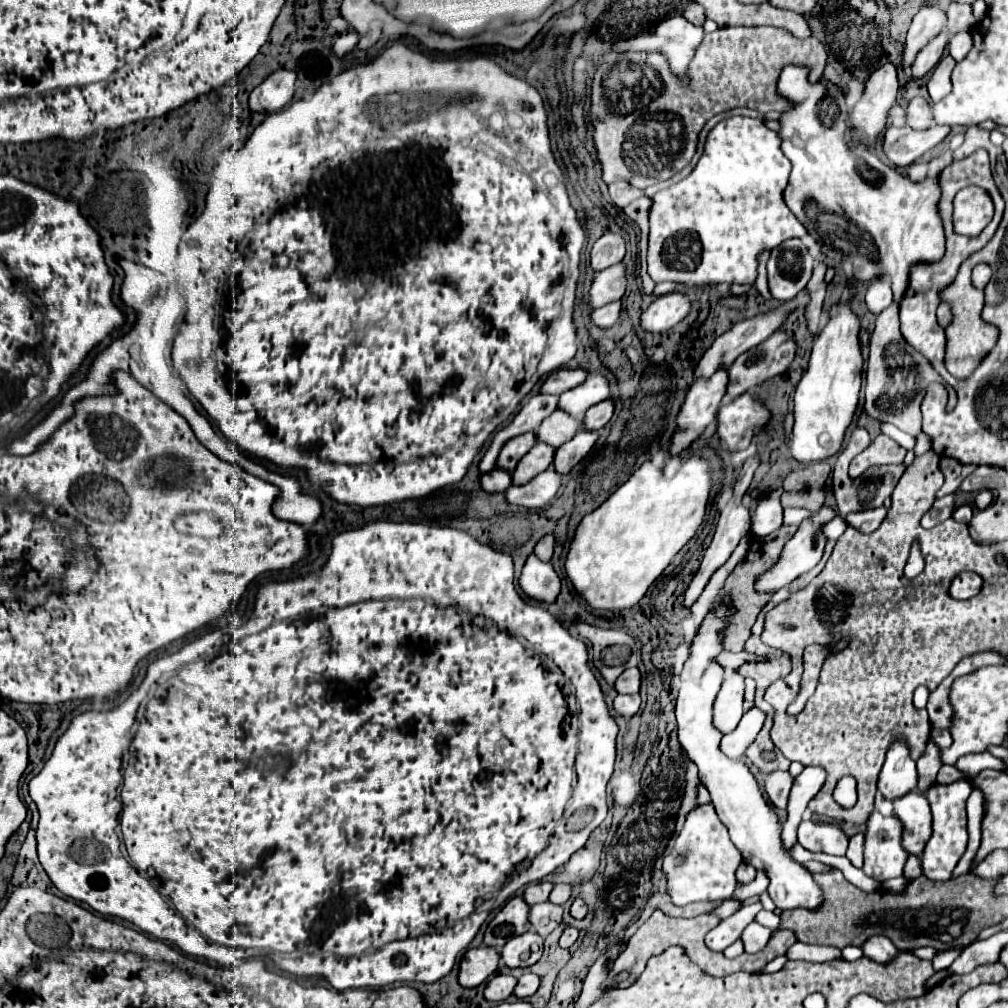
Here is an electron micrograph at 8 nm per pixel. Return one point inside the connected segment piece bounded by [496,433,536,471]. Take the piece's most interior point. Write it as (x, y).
(516, 448)

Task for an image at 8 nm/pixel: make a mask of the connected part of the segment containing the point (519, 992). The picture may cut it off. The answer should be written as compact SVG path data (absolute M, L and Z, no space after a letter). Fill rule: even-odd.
M526 973L526 975L522 975L522 977L518 979L518 983L516 983L512 995L514 995L516 999L528 999L530 995L536 993L538 985L540 985L538 975L534 975L534 973Z

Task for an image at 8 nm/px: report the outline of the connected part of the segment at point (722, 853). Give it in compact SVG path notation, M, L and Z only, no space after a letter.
M698 805L686 815L680 835L672 837L664 853L662 873L666 875L666 891L674 905L684 907L696 901L724 901L736 889L736 869L742 863L742 853L734 847L726 833L726 825L718 821L714 805Z

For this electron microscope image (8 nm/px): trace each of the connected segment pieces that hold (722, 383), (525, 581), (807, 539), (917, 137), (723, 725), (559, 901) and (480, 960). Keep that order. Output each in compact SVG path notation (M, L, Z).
M718 371L708 379L696 379L676 415L676 431L670 437L670 457L688 449L698 435L716 419L716 411L726 393L726 371Z
M536 555L526 559L518 583L528 597L544 603L554 603L560 593L560 577L550 563L542 563Z
M822 507L812 521L804 521L798 531L794 533L794 537L790 537L790 541L786 541L786 547L782 547L782 557L778 557L776 565L772 565L770 569L766 569L766 573L760 573L756 577L756 589L758 593L774 593L782 587L786 587L788 583L792 583L794 579L798 579L802 573L810 571L822 557L822 549L824 549L824 543L826 543L826 537L820 533L820 525L830 521L834 517L834 509L830 507Z
M934 125L924 131L916 131L910 127L900 127L900 129L888 127L884 133L882 149L894 165L904 167L916 161L934 145L938 145L948 133L950 133L948 125Z
M730 673L722 689L714 701L714 725L722 729L722 733L730 733L736 729L742 719L742 701L744 701L744 677L738 673Z
M566 883L554 885L554 889L552 889L548 901L550 901L550 903L556 903L556 905L564 905L564 903L568 901L570 893L572 893L572 887L570 887L570 885L566 885Z
M492 947L468 949L460 959L458 983L462 987L478 987L498 969L500 955Z

